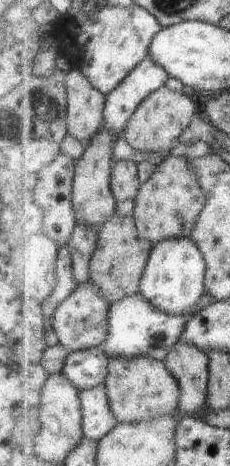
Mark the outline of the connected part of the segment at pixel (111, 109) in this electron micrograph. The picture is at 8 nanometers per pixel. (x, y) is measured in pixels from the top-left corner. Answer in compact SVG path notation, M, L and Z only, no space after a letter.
M149 57L126 81L107 97L105 128L124 133L132 116L154 92L168 84L170 74Z

